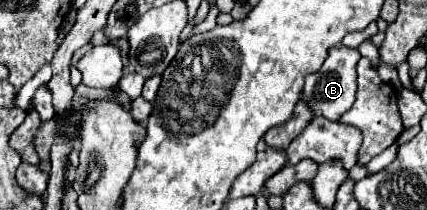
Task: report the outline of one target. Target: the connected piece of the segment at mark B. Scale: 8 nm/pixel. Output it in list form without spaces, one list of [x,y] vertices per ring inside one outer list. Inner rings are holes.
[[[335,46],[329,50],[327,60],[323,62],[321,70],[315,74],[309,74],[305,78],[305,86],[303,86],[303,100],[307,102],[307,106],[311,108],[313,114],[319,114],[327,120],[339,120],[341,114],[345,114],[353,102],[355,102],[355,90],[357,90],[357,60],[361,58],[361,54],[353,48],[345,48],[345,46]]]

